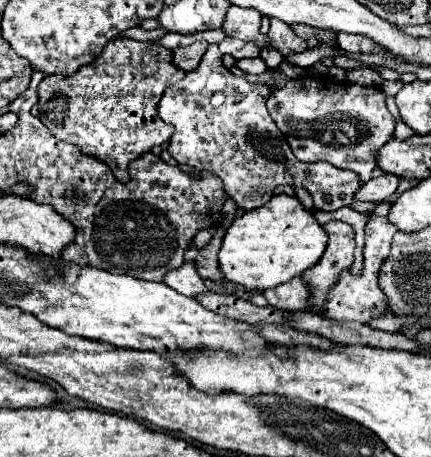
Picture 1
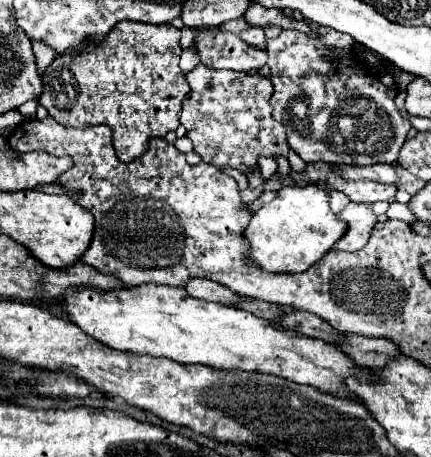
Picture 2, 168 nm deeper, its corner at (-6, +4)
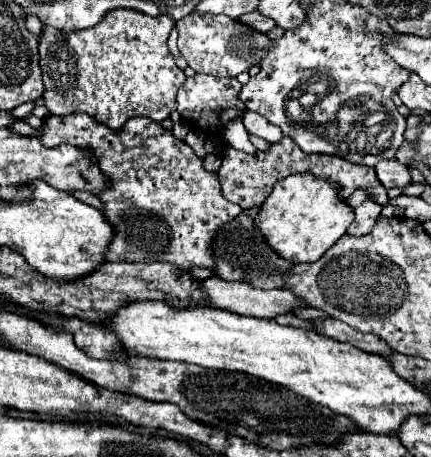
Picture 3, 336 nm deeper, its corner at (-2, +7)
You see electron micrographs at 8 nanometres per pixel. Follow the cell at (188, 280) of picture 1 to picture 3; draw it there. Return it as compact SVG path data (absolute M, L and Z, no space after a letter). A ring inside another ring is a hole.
M220 277L202 279L200 289L214 307L260 319L274 319L276 315L290 313L294 307L304 305L294 297L294 293L286 289L264 291L244 285L242 281L224 281Z

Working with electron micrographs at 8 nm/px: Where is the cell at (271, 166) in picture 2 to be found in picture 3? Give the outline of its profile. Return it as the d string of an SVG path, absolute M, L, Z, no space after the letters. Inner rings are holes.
M234 119L226 125L226 133L224 133L224 139L234 147L234 149L240 149L240 151L246 151L248 154L254 154L258 149L250 143L248 139L248 131L246 127L242 125L240 119Z

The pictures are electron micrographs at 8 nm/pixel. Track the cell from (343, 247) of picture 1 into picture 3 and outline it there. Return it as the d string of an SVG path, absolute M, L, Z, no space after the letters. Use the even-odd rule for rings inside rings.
M356 191L352 197L346 199L346 203L352 207L354 211L354 221L352 225L348 227L348 235L366 235L372 231L376 219L380 217L380 211L382 211L382 205L374 203L364 191Z

